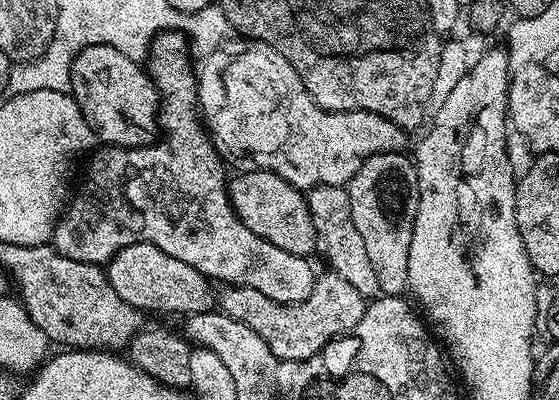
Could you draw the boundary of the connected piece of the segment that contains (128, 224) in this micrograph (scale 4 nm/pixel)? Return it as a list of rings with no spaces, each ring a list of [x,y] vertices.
[[[172,29],[155,36],[147,51],[145,70],[161,96],[159,125],[162,138],[150,147],[104,146],[99,149],[103,151],[96,150],[90,156],[87,180],[79,196],[70,200],[55,227],[53,246],[73,261],[106,265],[121,249],[148,243],[157,245],[157,249],[169,253],[169,257],[177,257],[177,261],[185,261],[185,265],[193,265],[193,269],[206,275],[208,280],[220,279],[223,285],[257,289],[257,293],[265,293],[265,297],[273,297],[273,301],[282,303],[305,301],[305,297],[313,293],[317,278],[317,271],[311,268],[312,260],[285,253],[285,249],[277,249],[277,245],[265,241],[265,237],[257,237],[253,229],[236,217],[231,207],[229,174],[223,168],[224,156],[215,146],[201,118],[199,81],[196,68],[191,68],[191,55],[192,44],[183,32]]]

